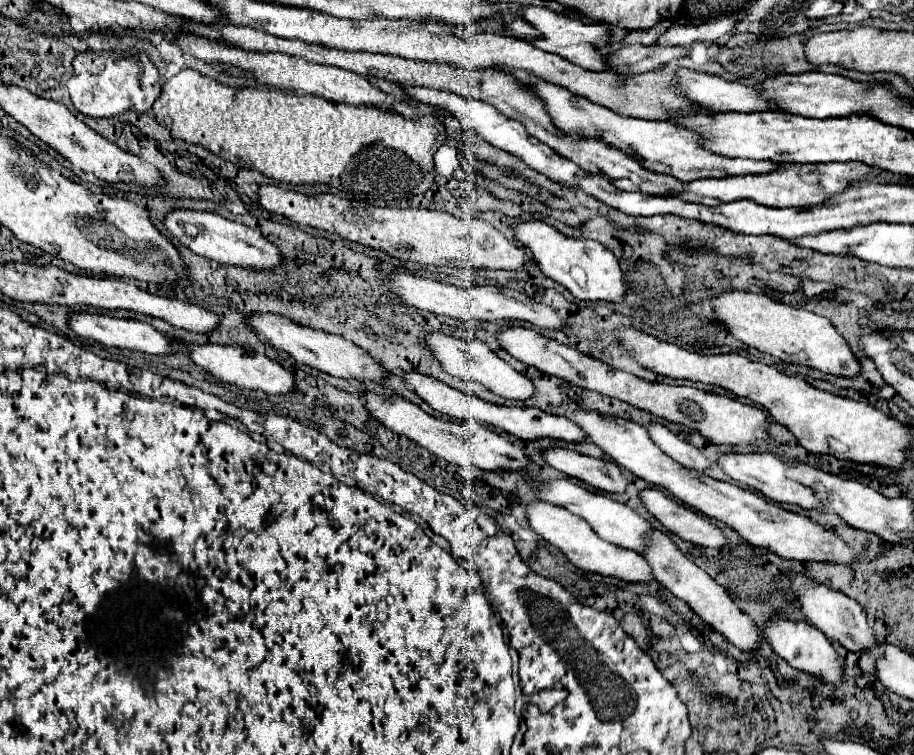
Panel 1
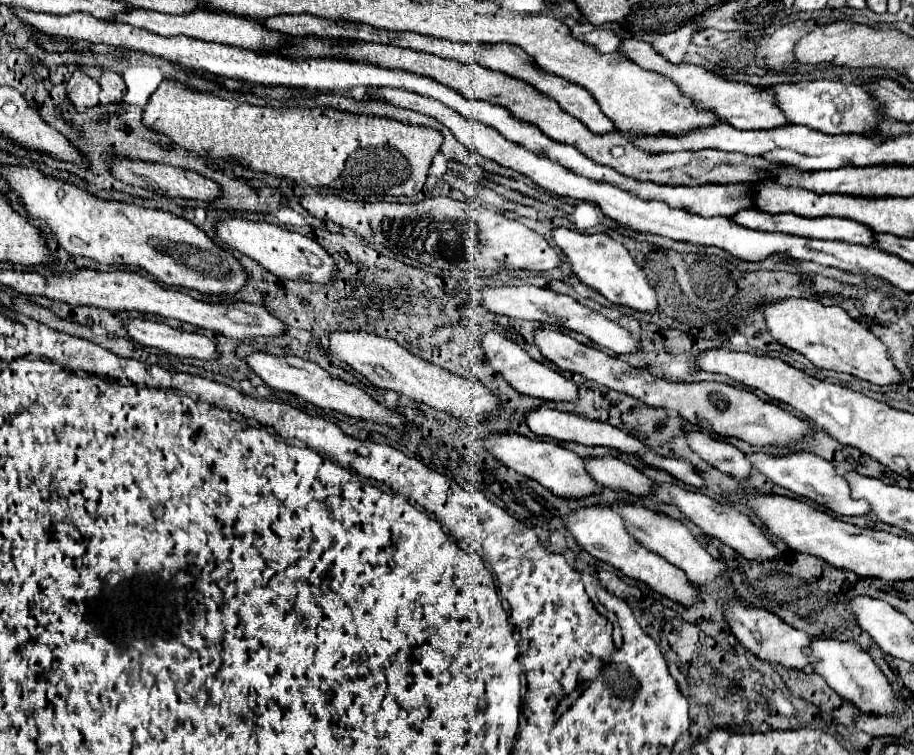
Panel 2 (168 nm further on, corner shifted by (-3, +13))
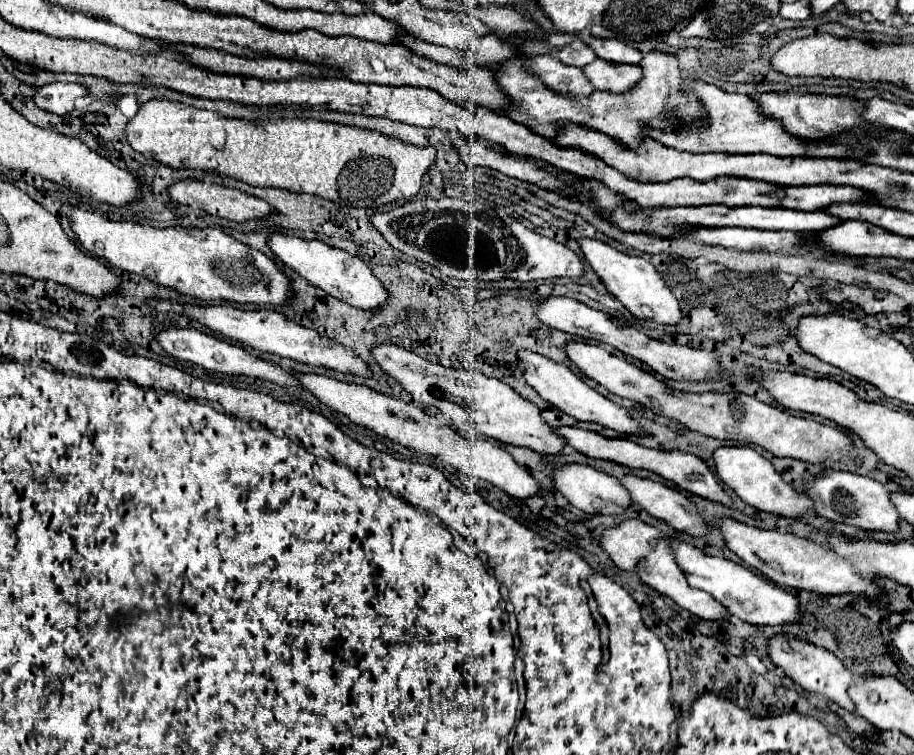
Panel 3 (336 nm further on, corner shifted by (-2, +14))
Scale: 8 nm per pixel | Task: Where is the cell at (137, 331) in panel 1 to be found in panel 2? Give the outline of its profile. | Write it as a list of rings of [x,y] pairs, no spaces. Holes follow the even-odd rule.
[[[132,319],[126,323],[126,331],[130,339],[140,343],[142,347],[156,347],[168,355],[202,359],[202,361],[216,361],[220,357],[214,341],[210,341],[208,337],[200,333],[174,329],[166,323]]]

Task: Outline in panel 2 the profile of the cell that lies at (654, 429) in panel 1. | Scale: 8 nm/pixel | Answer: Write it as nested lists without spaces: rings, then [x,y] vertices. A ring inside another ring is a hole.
[[[688,433],[688,445],[712,467],[722,473],[736,477],[738,481],[746,481],[752,475],[752,463],[748,463],[746,455],[730,443],[714,439],[706,433]]]

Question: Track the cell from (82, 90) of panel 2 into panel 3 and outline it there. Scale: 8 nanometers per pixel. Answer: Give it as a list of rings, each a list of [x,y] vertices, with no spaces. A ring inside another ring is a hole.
[[[53,82],[47,86],[41,86],[35,94],[35,104],[43,110],[51,110],[57,116],[65,116],[73,112],[75,100],[89,94],[89,88],[85,84],[73,84],[73,82]]]

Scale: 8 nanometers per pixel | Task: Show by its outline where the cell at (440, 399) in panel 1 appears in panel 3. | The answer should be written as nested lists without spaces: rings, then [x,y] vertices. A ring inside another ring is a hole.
[[[559,426],[553,428],[557,434],[561,434],[561,438],[565,440],[567,446],[573,446],[575,450],[579,450],[581,454],[589,456],[589,458],[601,458],[601,460],[611,460],[629,468],[643,468],[649,472],[655,472],[659,476],[663,476],[665,480],[671,480],[673,484],[677,484],[679,488],[693,492],[697,496],[709,498],[709,500],[717,500],[721,504],[731,504],[731,498],[723,494],[719,482],[715,480],[715,476],[709,472],[709,468],[705,466],[705,462],[689,452],[681,452],[681,450],[653,450],[653,448],[645,448],[639,446],[637,442],[631,442],[627,438],[605,438],[597,432],[589,432],[589,430],[581,430],[581,428],[573,428],[573,426]]]

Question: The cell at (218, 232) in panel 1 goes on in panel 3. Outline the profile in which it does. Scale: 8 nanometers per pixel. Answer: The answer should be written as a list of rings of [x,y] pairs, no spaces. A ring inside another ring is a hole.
[[[269,234],[267,236],[267,246],[273,252],[273,258],[281,262],[285,268],[293,270],[301,278],[305,278],[311,286],[317,286],[325,290],[329,296],[339,298],[351,306],[371,310],[381,306],[387,300],[387,292],[383,284],[373,276],[371,268],[361,262],[357,256],[351,256],[349,252],[341,248],[327,246],[321,240],[303,240],[287,234]]]

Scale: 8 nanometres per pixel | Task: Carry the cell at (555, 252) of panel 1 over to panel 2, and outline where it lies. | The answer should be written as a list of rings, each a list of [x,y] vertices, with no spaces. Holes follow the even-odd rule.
[[[562,227],[554,229],[552,237],[554,237],[554,243],[572,261],[574,275],[582,283],[586,283],[588,287],[592,287],[598,293],[602,293],[610,303],[624,305],[624,307],[630,307],[630,309],[642,311],[642,313],[654,313],[654,311],[658,311],[658,297],[656,297],[654,287],[648,283],[646,273],[630,257],[628,249],[622,243],[614,241],[606,233],[588,235],[588,233],[576,231],[576,229],[562,229]]]

